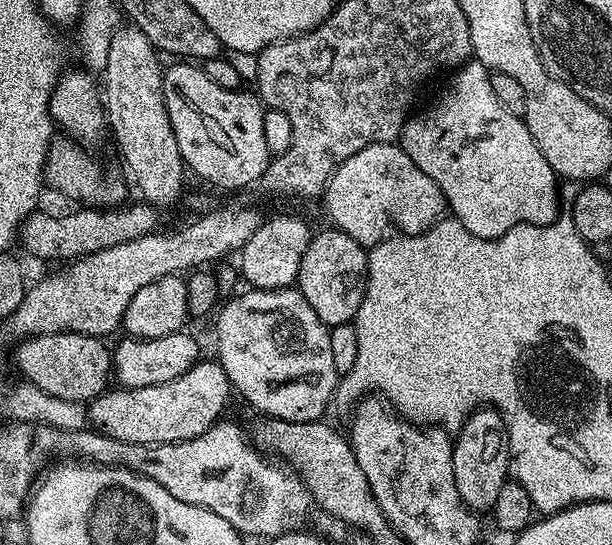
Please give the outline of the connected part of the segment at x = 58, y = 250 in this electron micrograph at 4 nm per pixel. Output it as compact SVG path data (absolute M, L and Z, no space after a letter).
M128 203L116 210L83 206L78 209L80 212L67 212L64 216L50 216L47 212L36 210L23 222L21 244L23 240L24 250L39 260L70 262L78 260L80 256L105 250L109 246L121 246L121 242L133 242L137 238L148 236L150 232L160 227L160 209L150 203L138 203Z

